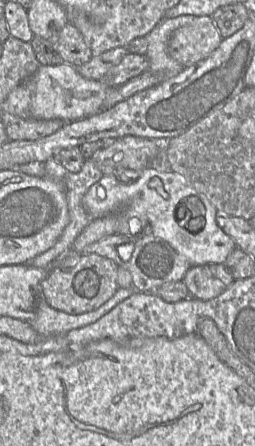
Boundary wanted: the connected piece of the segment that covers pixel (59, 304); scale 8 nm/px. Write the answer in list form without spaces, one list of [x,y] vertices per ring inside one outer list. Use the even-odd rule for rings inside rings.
[[[72,250],[51,263],[46,277],[41,281],[41,292],[47,303],[69,314],[93,311],[109,300],[118,287],[118,265],[111,259],[96,253],[76,253]]]

